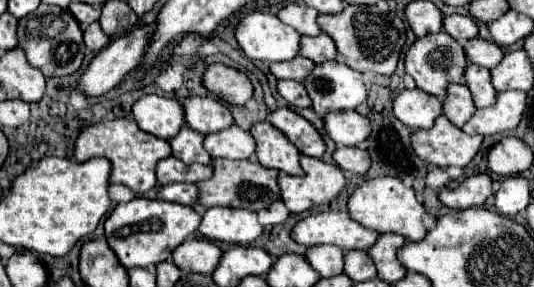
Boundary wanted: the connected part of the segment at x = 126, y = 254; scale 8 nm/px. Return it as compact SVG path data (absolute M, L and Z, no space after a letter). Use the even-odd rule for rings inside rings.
M135 197L127 203L119 203L109 219L105 221L105 237L109 247L115 251L123 267L155 267L161 261L167 261L175 247L179 247L189 235L199 229L201 215L187 205Z

